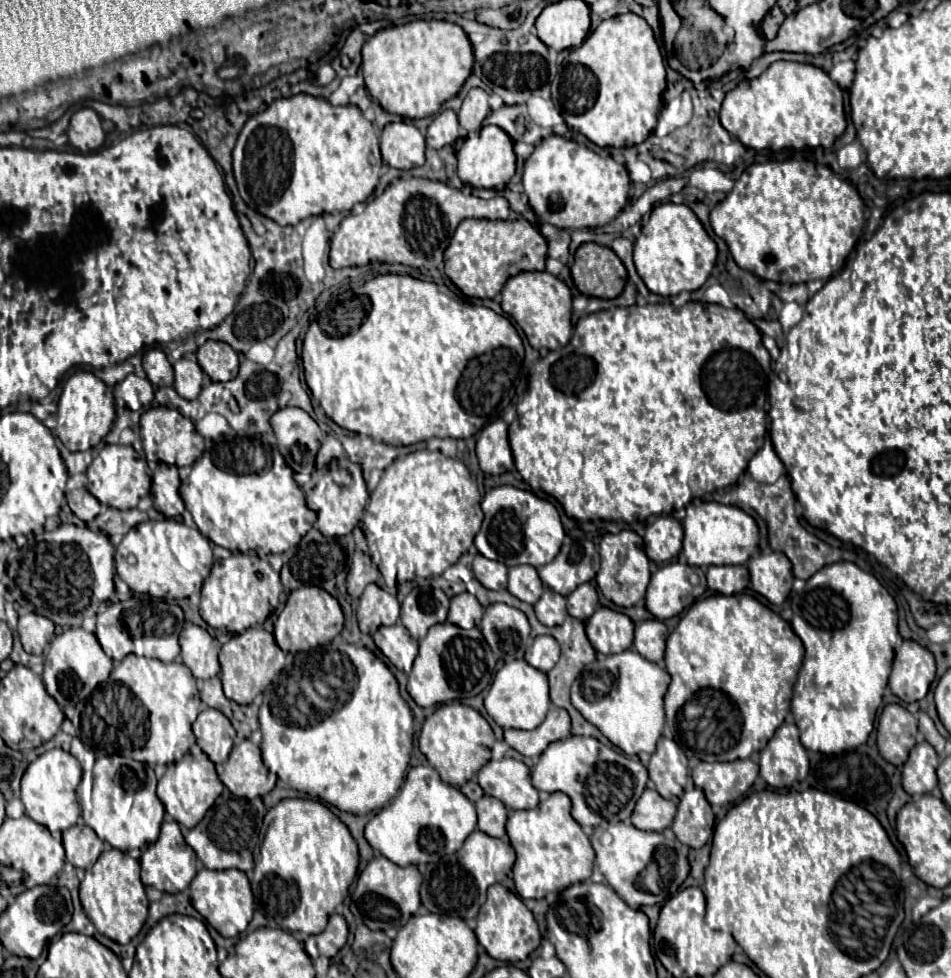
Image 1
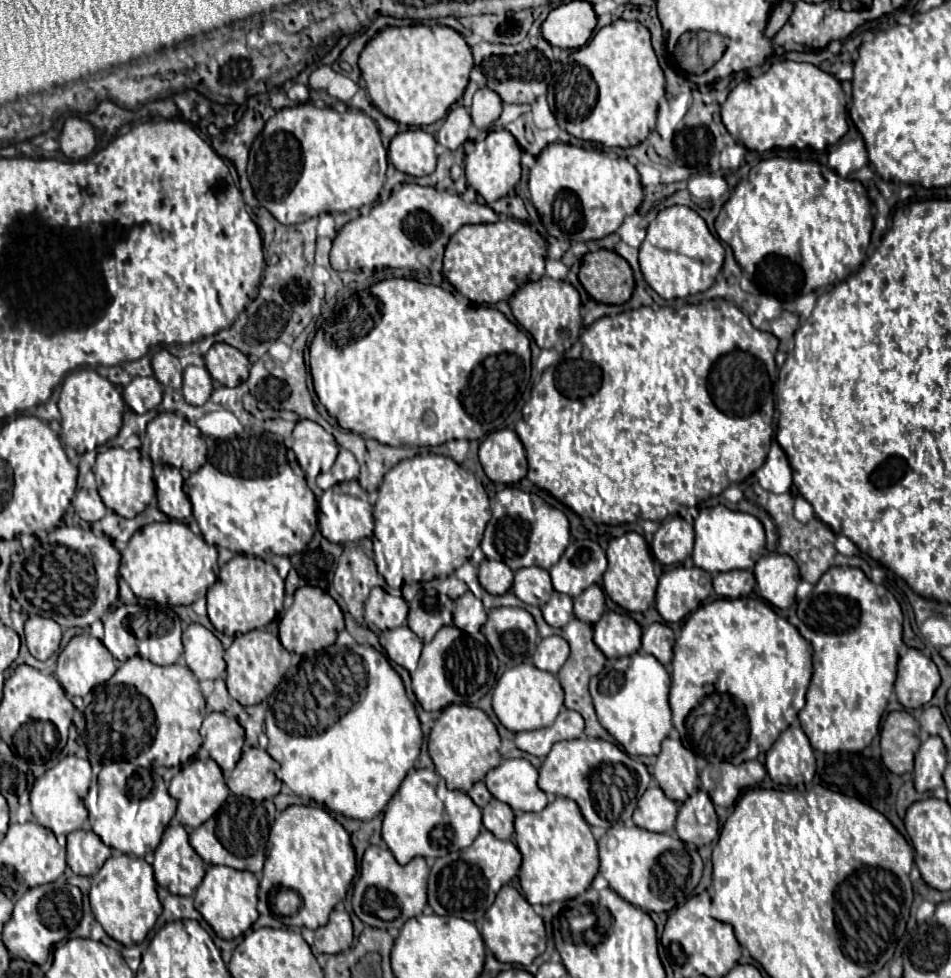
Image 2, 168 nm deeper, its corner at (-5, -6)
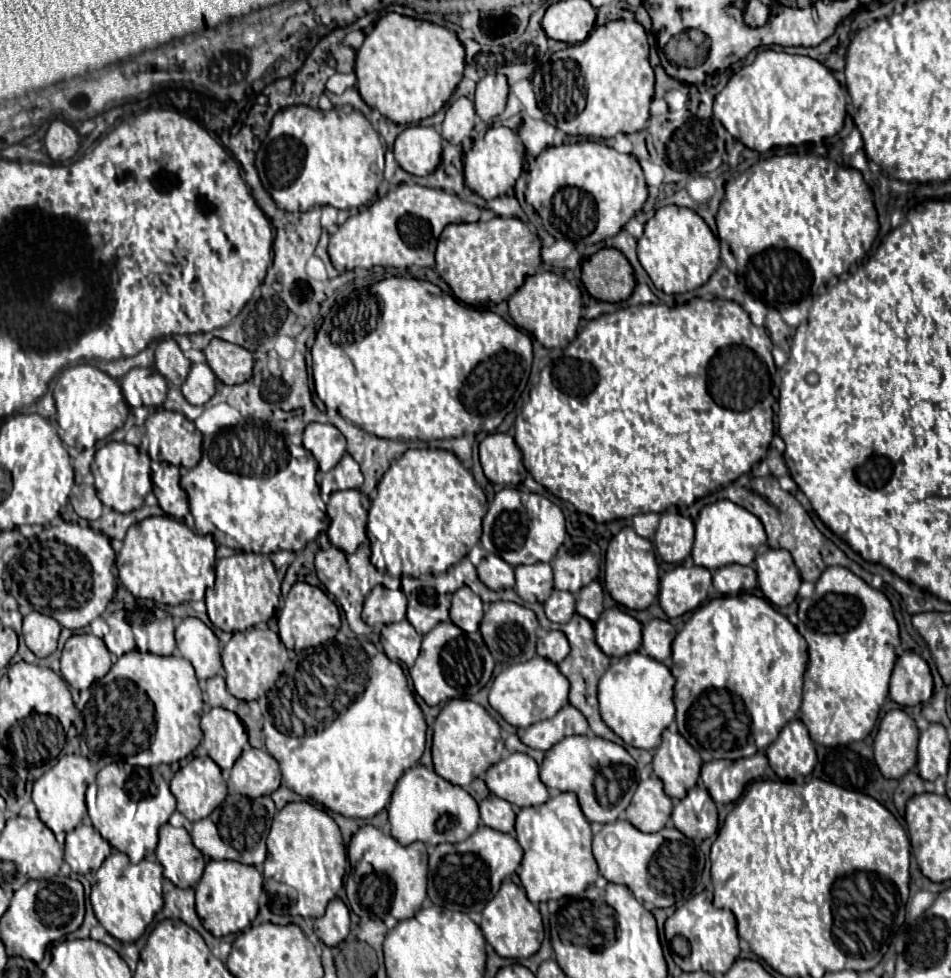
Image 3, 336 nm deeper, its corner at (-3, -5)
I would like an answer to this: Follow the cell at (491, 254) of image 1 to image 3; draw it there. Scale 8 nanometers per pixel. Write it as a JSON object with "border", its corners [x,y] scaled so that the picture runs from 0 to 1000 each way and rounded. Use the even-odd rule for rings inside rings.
{"border":[[[546,223],[472,229],[460,249],[457,276],[472,290],[481,307],[502,315],[516,315],[518,311],[533,307],[550,290],[552,282],[565,278],[569,270],[567,256],[567,241]]]}

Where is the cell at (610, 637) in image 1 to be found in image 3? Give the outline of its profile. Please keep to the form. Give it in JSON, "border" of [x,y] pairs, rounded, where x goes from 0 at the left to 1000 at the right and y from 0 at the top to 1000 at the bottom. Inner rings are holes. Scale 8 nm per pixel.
{"border":[[[653,622],[636,624],[624,638],[630,663],[638,671],[657,671],[674,663],[674,638]]]}

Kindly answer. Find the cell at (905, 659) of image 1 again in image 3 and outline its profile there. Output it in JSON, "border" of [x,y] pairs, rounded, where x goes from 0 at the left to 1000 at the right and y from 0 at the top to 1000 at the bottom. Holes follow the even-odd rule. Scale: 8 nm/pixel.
{"border":[[[950,667],[937,689],[935,714],[947,722],[964,722],[981,710],[981,691],[977,679],[962,667]]]}

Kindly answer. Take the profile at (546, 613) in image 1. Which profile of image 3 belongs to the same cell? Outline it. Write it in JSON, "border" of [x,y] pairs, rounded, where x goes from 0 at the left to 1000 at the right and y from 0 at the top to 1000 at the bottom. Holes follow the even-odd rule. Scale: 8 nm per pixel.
{"border":[[[581,603],[581,607],[573,616],[573,628],[575,628],[575,632],[579,636],[586,636],[586,638],[598,636],[600,630],[605,628],[605,611],[603,611],[603,607]]]}

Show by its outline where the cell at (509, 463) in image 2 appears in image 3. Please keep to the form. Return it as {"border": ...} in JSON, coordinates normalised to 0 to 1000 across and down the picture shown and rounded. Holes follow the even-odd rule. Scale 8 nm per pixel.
{"border":[[[518,442],[504,454],[504,468],[510,487],[525,497],[546,497],[554,481],[548,472],[548,462],[535,444]]]}

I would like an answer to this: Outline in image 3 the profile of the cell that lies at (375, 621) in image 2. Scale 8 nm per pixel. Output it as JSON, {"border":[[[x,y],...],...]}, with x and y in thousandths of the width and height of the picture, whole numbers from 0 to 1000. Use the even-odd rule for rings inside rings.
{"border":[[[394,599],[384,611],[381,633],[388,639],[411,638],[426,634],[428,611],[422,603],[409,603],[405,599]]]}

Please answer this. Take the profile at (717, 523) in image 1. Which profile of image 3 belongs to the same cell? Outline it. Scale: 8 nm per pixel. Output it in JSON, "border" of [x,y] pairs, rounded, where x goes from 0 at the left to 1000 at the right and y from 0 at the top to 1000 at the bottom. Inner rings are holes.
{"border":[[[756,511],[752,515],[741,517],[735,524],[735,530],[731,534],[731,556],[729,556],[729,573],[733,579],[739,579],[743,583],[752,583],[764,577],[792,577],[794,566],[800,558],[807,556],[807,548],[802,542],[800,532],[783,521],[781,517],[775,517],[769,511]]]}

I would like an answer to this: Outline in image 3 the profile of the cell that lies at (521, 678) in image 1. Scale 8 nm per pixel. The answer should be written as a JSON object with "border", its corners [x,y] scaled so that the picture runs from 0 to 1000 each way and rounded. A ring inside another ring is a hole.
{"border":[[[563,671],[554,677],[539,679],[531,683],[521,695],[514,706],[514,720],[537,740],[544,744],[554,744],[563,738],[575,736],[584,732],[594,720],[598,712],[598,697],[588,687],[588,683],[569,671]]]}

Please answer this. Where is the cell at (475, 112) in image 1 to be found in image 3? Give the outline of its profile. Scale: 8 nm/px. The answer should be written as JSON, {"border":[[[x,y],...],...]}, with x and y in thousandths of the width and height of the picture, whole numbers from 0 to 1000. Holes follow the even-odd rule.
{"border":[[[512,76],[502,84],[499,94],[499,115],[506,123],[514,125],[531,112],[535,98],[533,78],[529,76]]]}

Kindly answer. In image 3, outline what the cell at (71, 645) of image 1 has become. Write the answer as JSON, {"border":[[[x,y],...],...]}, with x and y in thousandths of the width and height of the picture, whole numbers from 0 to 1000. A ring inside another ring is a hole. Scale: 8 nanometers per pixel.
{"border":[[[78,648],[64,669],[64,689],[81,706],[94,703],[117,683],[117,669],[110,656],[98,648]]]}

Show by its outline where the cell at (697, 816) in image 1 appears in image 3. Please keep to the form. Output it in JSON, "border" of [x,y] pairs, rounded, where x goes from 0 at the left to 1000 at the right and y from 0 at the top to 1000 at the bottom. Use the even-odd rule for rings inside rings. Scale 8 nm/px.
{"border":[[[731,804],[708,826],[706,838],[712,849],[718,849],[722,857],[741,859],[754,851],[754,826],[743,806]]]}

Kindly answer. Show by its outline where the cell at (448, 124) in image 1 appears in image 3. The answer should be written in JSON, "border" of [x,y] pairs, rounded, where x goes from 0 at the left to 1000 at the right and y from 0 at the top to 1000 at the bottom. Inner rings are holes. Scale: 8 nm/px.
{"border":[[[489,98],[481,100],[470,110],[464,139],[474,147],[485,147],[495,137],[495,133],[499,129],[499,121],[502,121],[502,117],[499,117],[497,104]]]}

